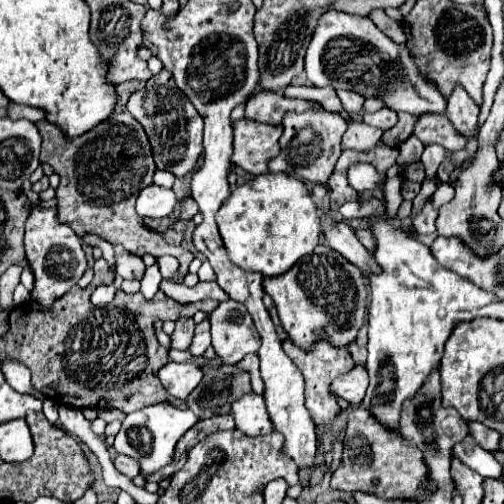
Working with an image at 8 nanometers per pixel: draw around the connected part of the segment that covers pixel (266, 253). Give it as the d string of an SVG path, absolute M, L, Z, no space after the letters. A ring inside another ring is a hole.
M269 172L231 190L227 202L219 208L217 226L231 262L263 276L279 276L319 244L321 216L301 180Z

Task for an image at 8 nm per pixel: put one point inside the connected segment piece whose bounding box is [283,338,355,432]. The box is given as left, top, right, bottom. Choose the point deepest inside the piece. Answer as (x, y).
(322, 363)

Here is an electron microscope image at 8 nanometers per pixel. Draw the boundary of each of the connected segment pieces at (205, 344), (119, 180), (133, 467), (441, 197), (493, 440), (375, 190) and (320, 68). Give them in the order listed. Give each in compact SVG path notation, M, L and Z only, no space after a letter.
M207 318L201 322L201 324L197 324L197 328L195 328L195 338L193 338L193 344L189 346L189 352L191 354L203 354L209 346L211 346L211 334L209 334L209 322L207 322Z
M131 118L129 124L113 124L109 120L89 132L69 138L61 128L47 120L37 122L39 134L43 138L41 162L47 162L53 172L61 176L57 188L57 208L59 220L71 224L77 236L85 232L95 232L107 242L123 244L127 252L143 256L145 252L159 258L171 254L181 258L183 248L167 244L159 234L149 232L145 222L135 214L135 200L143 186L153 182L155 162L151 154L149 138L143 126Z
M117 454L115 460L113 460L113 464L115 464L115 468L117 468L121 474L125 474L125 476L131 478L131 480L139 474L139 464L137 464L133 458L127 458L127 456L123 456L123 454Z
M439 184L435 194L431 196L431 204L435 206L435 210L439 210L443 204L447 204L453 198L453 186L451 184Z
M467 422L469 424L469 432L475 438L475 442L479 442L479 446L483 446L485 450L499 450L499 438L501 434L483 426L481 422Z
M353 164L349 168L349 184L363 194L363 202L369 198L383 198L383 176L375 172L371 164Z
M339 10L325 12L319 18L319 24L313 32L311 44L307 48L305 74L307 74L307 80L319 88L331 86L335 90L343 88L343 90L357 92L363 98L381 98L389 110L409 112L413 116L419 116L423 112L445 112L445 104L447 104L443 94L439 94L439 90L435 90L435 86L431 86L431 82L427 82L427 78L423 78L423 74L419 74L419 68L415 66L415 58L409 52L409 48L405 44L393 42L387 34L383 34L373 24L373 20L369 16L355 16L355 14L347 14L347 12L339 12Z

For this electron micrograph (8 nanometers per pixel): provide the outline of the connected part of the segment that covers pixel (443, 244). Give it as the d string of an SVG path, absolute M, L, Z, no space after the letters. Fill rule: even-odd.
M437 236L431 244L431 254L443 268L455 270L457 274L463 274L469 268L469 250L461 238Z

